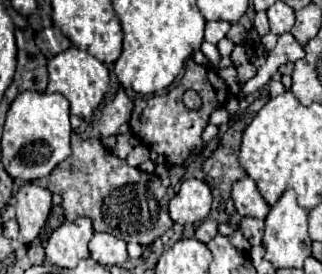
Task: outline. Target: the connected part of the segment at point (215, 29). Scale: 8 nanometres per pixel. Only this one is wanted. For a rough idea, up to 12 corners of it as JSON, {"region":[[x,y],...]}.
{"region":[[208,21],[204,39],[218,43],[231,24],[226,21]]}

